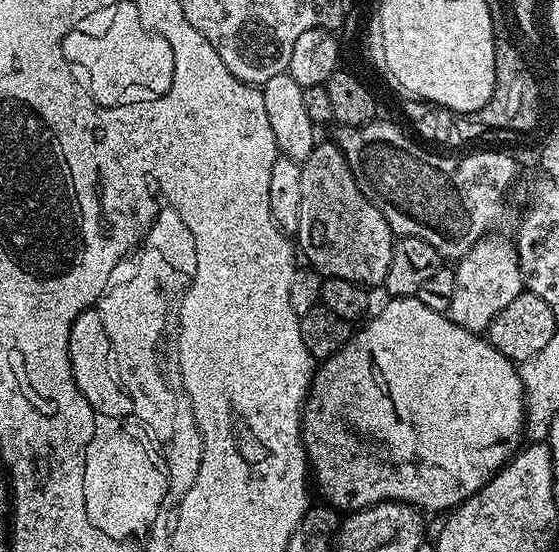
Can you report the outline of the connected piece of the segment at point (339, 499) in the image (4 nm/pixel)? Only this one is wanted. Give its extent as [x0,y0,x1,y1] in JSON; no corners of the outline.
[301,296,525,514]

